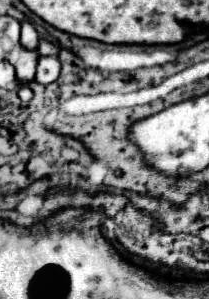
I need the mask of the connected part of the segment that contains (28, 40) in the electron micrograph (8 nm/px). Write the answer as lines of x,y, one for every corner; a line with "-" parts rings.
28,21
21,22
20,43
29,51
35,51
37,45
39,45
38,32
35,31
34,26

